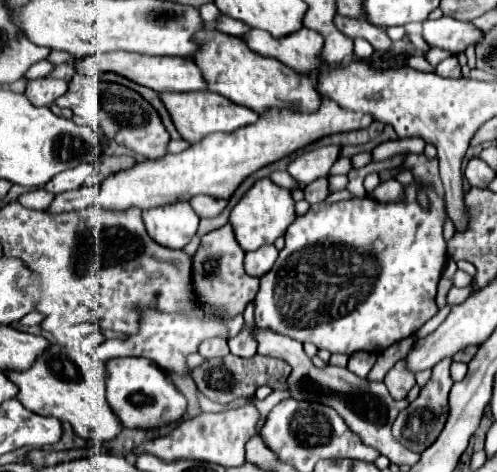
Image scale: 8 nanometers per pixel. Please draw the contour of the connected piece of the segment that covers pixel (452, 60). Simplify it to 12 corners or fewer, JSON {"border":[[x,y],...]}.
{"border":[[456,56],[442,60],[436,74],[444,78],[460,78]]}

